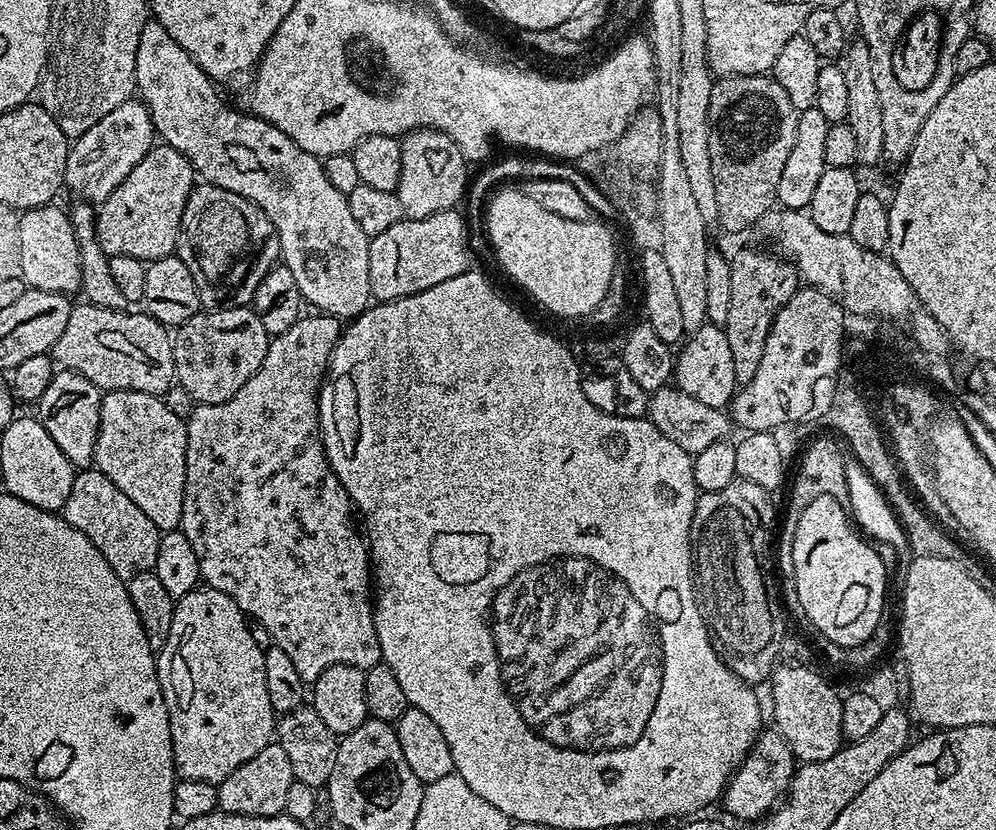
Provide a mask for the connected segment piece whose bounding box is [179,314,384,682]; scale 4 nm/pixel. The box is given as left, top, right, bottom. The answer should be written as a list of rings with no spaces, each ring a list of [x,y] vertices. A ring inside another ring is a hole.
[[[308,314],[301,315],[298,322],[294,322],[294,326],[290,326],[290,330],[286,330],[286,334],[278,334],[271,337],[266,350],[266,358],[262,362],[262,366],[258,366],[258,370],[250,378],[250,382],[246,382],[246,386],[242,386],[242,390],[238,390],[238,394],[234,394],[234,398],[230,398],[226,402],[218,402],[217,404],[197,404],[192,415],[188,417],[186,423],[188,426],[188,437],[186,438],[186,486],[184,487],[184,501],[182,502],[182,518],[180,519],[179,531],[186,534],[186,538],[190,538],[190,546],[194,546],[194,554],[198,554],[198,566],[200,567],[200,579],[207,587],[218,590],[239,606],[245,614],[245,617],[257,620],[270,635],[273,636],[275,647],[286,650],[287,656],[294,661],[294,666],[298,670],[298,674],[305,682],[311,682],[318,678],[318,674],[322,674],[322,670],[326,670],[335,664],[345,664],[346,666],[354,666],[355,668],[363,668],[365,670],[373,668],[375,664],[381,663],[384,651],[378,642],[378,634],[376,633],[376,623],[374,622],[374,604],[373,604],[373,588],[374,588],[374,569],[372,567],[372,558],[370,555],[370,545],[360,532],[356,529],[356,524],[352,521],[352,512],[354,516],[354,505],[352,499],[348,497],[348,492],[342,486],[342,482],[336,476],[334,470],[328,461],[328,455],[324,452],[324,442],[322,439],[322,427],[320,428],[320,387],[324,384],[324,375],[327,377],[330,372],[332,363],[332,351],[335,350],[337,344],[340,343],[342,335],[342,324],[337,317],[327,314]]]

